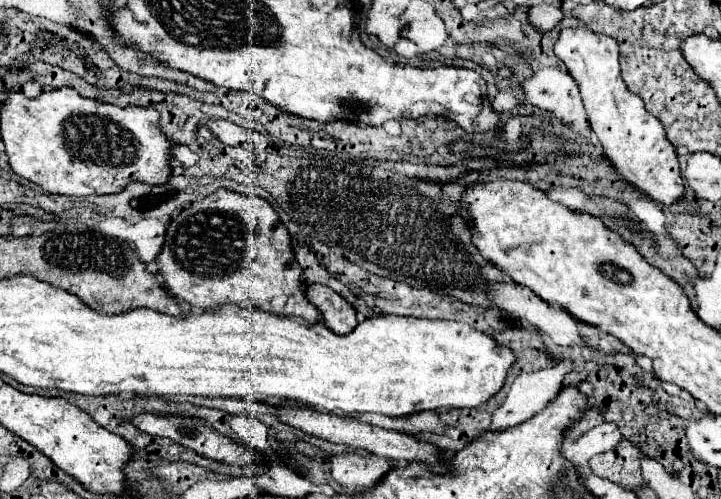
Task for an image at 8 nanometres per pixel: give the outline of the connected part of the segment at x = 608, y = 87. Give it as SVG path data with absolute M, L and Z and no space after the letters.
M564 28L554 44L554 52L576 80L592 130L620 176L664 206L676 202L684 194L676 148L668 142L656 116L648 114L642 98L622 82L618 44L610 36L596 34L588 28Z

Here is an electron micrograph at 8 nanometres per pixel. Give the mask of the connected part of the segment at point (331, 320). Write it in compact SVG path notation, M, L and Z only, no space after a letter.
M310 284L304 290L306 298L320 310L322 322L336 334L348 334L356 328L356 310L332 288Z

